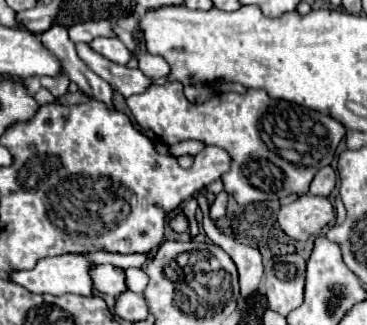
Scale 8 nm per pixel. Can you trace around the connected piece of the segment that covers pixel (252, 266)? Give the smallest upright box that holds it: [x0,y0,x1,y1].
[203,217,263,309]

